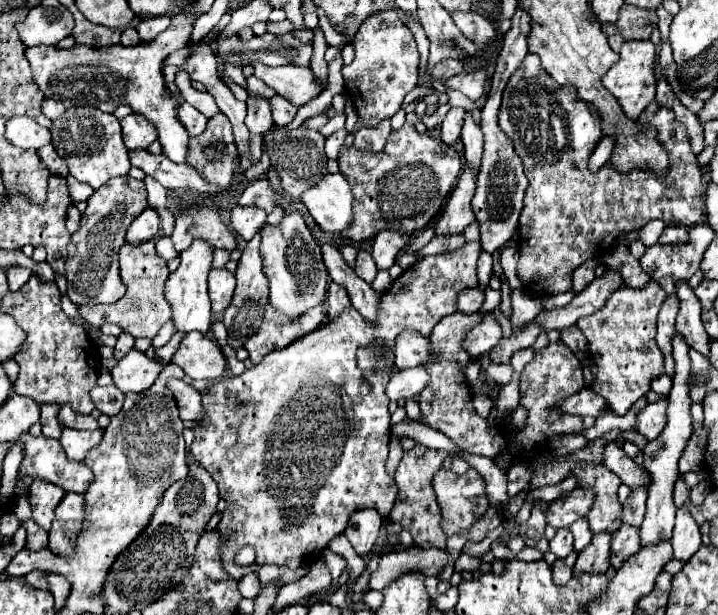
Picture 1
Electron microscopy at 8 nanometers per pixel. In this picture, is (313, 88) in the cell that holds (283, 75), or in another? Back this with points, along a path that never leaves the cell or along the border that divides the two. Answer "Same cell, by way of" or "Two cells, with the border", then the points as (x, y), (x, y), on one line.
Same cell, by way of (298, 81)

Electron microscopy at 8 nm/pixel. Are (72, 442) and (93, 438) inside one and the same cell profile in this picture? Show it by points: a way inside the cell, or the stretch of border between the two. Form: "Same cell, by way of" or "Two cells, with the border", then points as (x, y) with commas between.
Same cell, by way of (85, 444)

